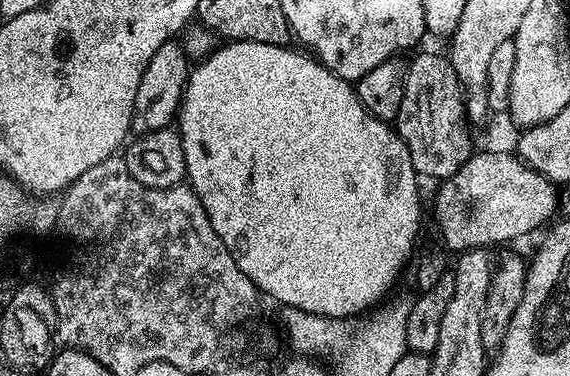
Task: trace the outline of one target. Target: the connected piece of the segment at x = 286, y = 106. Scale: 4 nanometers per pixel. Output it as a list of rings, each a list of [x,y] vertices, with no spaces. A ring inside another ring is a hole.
[[[231,41],[222,46],[222,49],[221,46],[214,48],[208,57],[198,60],[190,68],[185,91],[181,94],[181,108],[175,118],[175,128],[181,134],[183,143],[187,184],[199,203],[203,203],[203,211],[207,211],[214,238],[221,241],[227,251],[231,251],[231,259],[235,259],[239,271],[251,279],[253,286],[264,296],[266,293],[274,297],[278,306],[290,305],[315,315],[350,319],[372,310],[378,304],[376,301],[400,275],[405,260],[413,253],[413,244],[421,229],[421,197],[417,194],[419,176],[412,167],[411,155],[403,139],[390,122],[375,119],[375,115],[365,110],[357,97],[356,88],[350,82],[332,73],[308,52],[254,41]]]

